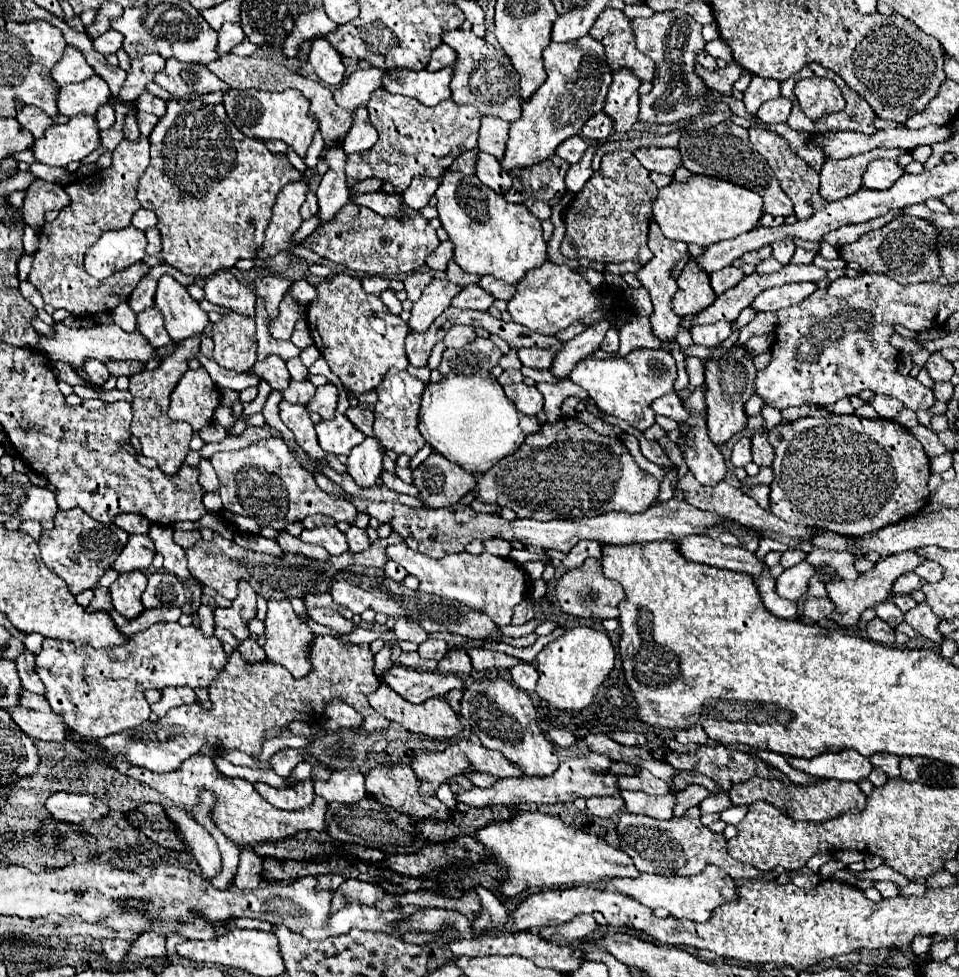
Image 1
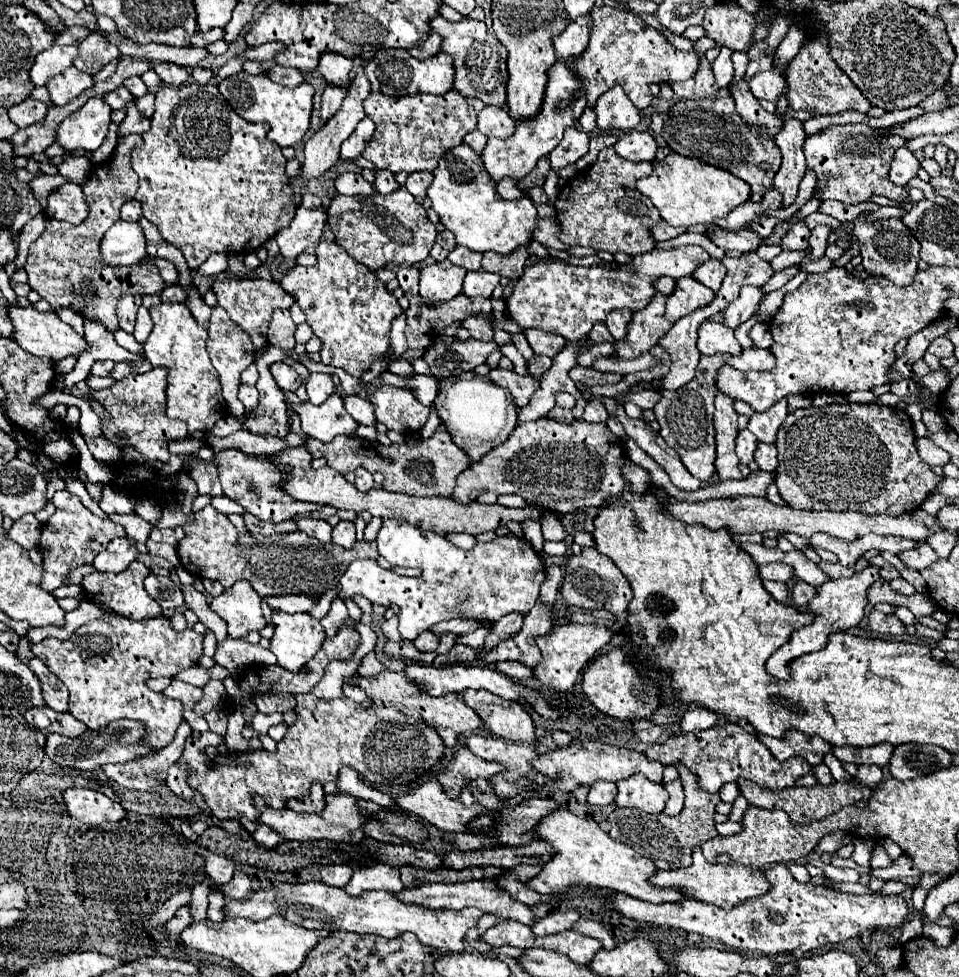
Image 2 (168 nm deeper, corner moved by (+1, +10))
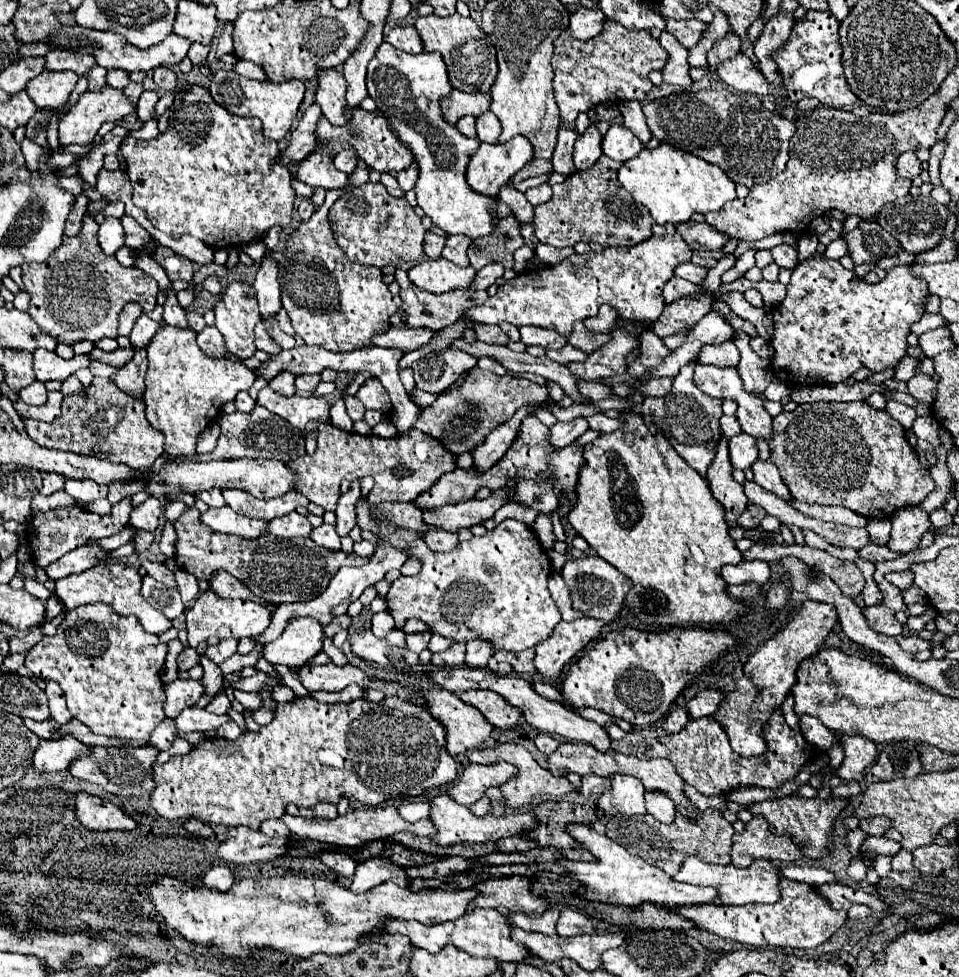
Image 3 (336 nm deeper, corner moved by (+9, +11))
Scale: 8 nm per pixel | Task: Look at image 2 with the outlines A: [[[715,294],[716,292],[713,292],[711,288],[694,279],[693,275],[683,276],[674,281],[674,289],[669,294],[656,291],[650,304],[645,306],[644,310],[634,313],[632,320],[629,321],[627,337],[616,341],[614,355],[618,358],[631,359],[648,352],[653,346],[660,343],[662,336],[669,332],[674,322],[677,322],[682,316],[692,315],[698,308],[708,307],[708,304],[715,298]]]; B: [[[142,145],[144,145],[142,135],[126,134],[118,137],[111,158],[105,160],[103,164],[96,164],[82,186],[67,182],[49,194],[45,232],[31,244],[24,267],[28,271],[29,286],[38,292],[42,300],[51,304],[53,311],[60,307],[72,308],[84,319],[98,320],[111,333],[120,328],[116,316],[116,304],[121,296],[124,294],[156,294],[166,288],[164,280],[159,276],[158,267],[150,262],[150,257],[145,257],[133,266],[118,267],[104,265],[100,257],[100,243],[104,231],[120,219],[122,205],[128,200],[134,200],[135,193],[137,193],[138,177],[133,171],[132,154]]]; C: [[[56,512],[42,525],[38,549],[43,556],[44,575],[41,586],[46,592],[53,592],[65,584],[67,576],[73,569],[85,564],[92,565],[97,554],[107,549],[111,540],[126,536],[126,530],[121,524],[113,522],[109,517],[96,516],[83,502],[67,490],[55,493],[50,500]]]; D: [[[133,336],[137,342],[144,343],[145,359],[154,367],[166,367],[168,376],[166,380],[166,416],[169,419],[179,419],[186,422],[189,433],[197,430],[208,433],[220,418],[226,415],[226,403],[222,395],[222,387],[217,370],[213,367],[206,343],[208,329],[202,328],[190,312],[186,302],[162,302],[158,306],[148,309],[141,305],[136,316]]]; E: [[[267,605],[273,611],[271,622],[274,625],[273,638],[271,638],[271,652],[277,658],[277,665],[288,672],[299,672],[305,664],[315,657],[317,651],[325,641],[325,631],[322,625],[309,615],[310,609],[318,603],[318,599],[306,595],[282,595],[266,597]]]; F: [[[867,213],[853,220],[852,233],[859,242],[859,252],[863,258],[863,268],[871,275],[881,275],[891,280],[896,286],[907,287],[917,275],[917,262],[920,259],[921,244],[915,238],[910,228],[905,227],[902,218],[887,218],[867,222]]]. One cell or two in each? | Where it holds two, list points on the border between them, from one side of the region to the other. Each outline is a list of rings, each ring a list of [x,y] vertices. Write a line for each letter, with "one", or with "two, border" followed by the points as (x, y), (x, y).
A: two, border (668, 294), (664, 315), (673, 322)
B: two, border (81, 186), (87, 212), (79, 223), (52, 217), (47, 218)
C: one
D: two, border (150, 309), (149, 315), (153, 324), (144, 343)
E: two, border (273, 611), (291, 613), (308, 613)
F: one

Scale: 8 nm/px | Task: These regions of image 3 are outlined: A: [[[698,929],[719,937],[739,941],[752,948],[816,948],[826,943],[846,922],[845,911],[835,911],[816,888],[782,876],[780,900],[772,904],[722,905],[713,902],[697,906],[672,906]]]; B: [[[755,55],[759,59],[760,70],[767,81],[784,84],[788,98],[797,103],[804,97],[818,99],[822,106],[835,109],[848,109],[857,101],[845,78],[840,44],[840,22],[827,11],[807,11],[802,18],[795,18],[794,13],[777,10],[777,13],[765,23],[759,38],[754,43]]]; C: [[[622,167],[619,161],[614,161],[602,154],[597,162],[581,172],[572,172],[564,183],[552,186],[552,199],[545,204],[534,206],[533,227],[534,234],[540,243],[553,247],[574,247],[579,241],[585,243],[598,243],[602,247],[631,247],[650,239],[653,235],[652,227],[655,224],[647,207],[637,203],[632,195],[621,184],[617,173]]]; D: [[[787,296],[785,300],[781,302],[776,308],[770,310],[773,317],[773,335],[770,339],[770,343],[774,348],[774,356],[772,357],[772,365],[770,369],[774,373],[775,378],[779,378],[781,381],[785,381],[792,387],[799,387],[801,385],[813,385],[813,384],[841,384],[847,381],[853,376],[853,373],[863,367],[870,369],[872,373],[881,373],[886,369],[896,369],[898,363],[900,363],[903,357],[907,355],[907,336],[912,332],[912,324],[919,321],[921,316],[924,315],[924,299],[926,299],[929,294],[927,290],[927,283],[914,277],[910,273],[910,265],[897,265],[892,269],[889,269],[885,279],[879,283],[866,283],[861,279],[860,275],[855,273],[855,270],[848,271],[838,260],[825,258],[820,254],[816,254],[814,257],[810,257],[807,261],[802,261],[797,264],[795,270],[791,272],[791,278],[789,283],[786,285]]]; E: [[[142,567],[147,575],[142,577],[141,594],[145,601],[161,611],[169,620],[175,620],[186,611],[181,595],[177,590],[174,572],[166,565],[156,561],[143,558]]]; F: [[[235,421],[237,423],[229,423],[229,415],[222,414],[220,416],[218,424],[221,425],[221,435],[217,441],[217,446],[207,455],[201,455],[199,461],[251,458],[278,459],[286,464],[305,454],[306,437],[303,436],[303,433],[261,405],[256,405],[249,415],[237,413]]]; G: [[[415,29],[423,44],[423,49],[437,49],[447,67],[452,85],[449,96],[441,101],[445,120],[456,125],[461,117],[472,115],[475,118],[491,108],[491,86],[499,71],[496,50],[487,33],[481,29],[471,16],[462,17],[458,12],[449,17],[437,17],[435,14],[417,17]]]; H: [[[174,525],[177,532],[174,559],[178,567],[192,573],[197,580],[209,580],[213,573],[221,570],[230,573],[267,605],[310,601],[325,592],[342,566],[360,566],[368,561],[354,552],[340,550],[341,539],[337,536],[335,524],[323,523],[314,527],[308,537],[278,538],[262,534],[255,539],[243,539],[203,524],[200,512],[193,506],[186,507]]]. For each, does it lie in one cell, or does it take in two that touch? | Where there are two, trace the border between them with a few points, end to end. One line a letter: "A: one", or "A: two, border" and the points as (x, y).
A: one
B: two, border (796, 18), (793, 21), (786, 41), (771, 55), (782, 83)
C: one
D: one
E: two, border (147, 575), (149, 574), (167, 586), (174, 586), (176, 588)
F: one
G: two, border (452, 88), (465, 92), (489, 93)
H: two, border (309, 536), (321, 546), (325, 546), (333, 551), (339, 550)

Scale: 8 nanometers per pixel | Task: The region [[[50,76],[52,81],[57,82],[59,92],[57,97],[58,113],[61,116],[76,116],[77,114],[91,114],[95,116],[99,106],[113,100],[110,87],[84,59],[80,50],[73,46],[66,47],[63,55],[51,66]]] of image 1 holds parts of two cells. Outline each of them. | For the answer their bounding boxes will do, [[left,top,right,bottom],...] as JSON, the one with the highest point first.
[[50,46,94,86],[57,73,113,116]]

